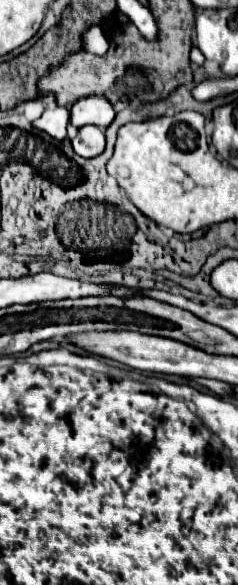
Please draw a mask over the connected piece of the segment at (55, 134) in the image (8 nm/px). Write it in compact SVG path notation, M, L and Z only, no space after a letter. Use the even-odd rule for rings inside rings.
M48 108L38 120L34 120L34 128L50 134L54 140L64 140L66 138L66 126L68 126L68 108Z

